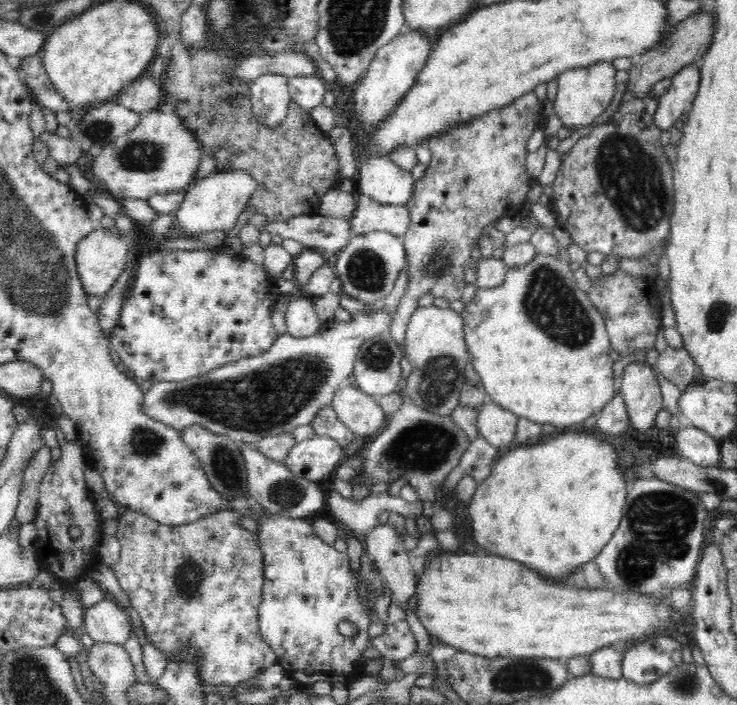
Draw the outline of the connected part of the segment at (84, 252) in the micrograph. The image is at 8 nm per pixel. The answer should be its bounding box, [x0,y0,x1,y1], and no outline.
[75,227,130,296]

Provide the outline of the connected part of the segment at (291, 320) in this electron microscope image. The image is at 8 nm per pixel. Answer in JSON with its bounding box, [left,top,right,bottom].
[285,294,323,338]

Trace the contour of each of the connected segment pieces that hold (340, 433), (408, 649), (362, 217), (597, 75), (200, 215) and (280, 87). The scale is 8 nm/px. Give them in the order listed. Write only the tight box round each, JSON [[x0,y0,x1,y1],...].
[[310,406,354,447],[373,601,417,661],[349,193,410,237],[554,61,616,130],[174,169,257,239],[249,74,292,130]]

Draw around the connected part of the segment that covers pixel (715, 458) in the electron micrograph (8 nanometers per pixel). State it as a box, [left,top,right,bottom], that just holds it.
[675,425,721,467]

